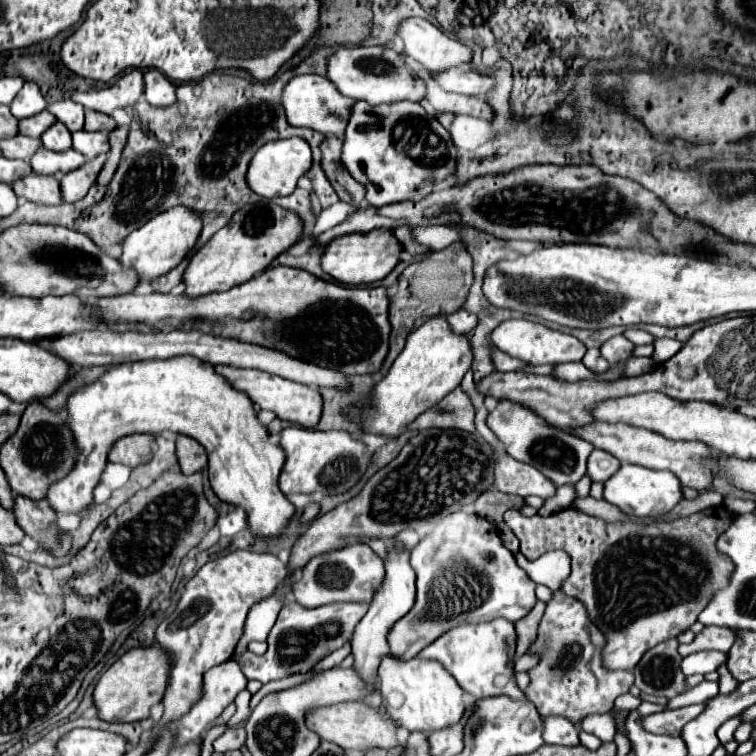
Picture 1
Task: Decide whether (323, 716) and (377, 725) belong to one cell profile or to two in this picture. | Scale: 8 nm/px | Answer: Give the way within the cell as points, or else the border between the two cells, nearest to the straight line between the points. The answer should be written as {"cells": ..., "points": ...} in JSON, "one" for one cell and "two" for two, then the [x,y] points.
{"cells":"one","points":[[350,721]]}

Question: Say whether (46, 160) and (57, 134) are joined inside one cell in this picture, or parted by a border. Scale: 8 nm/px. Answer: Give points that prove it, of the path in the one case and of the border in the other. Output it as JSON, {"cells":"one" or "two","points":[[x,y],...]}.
{"cells":"two","points":[[43,146],[46,149],[49,149],[50,151],[59,152],[67,151],[68,149],[72,148]]}

